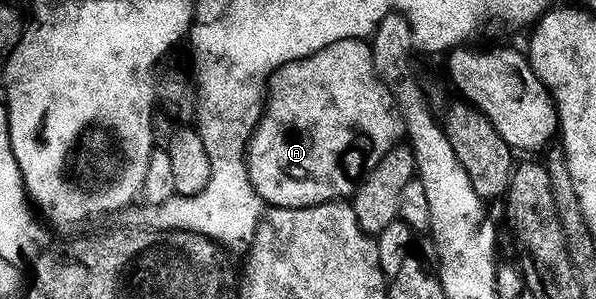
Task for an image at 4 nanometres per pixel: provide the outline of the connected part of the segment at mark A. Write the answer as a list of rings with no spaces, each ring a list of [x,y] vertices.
[[[335,38],[323,50],[284,64],[270,76],[261,119],[245,146],[246,173],[262,201],[275,208],[292,208],[295,201],[345,198],[354,191],[371,161],[394,146],[396,136],[399,136],[397,109],[389,86],[378,71],[372,43],[365,38]]]

